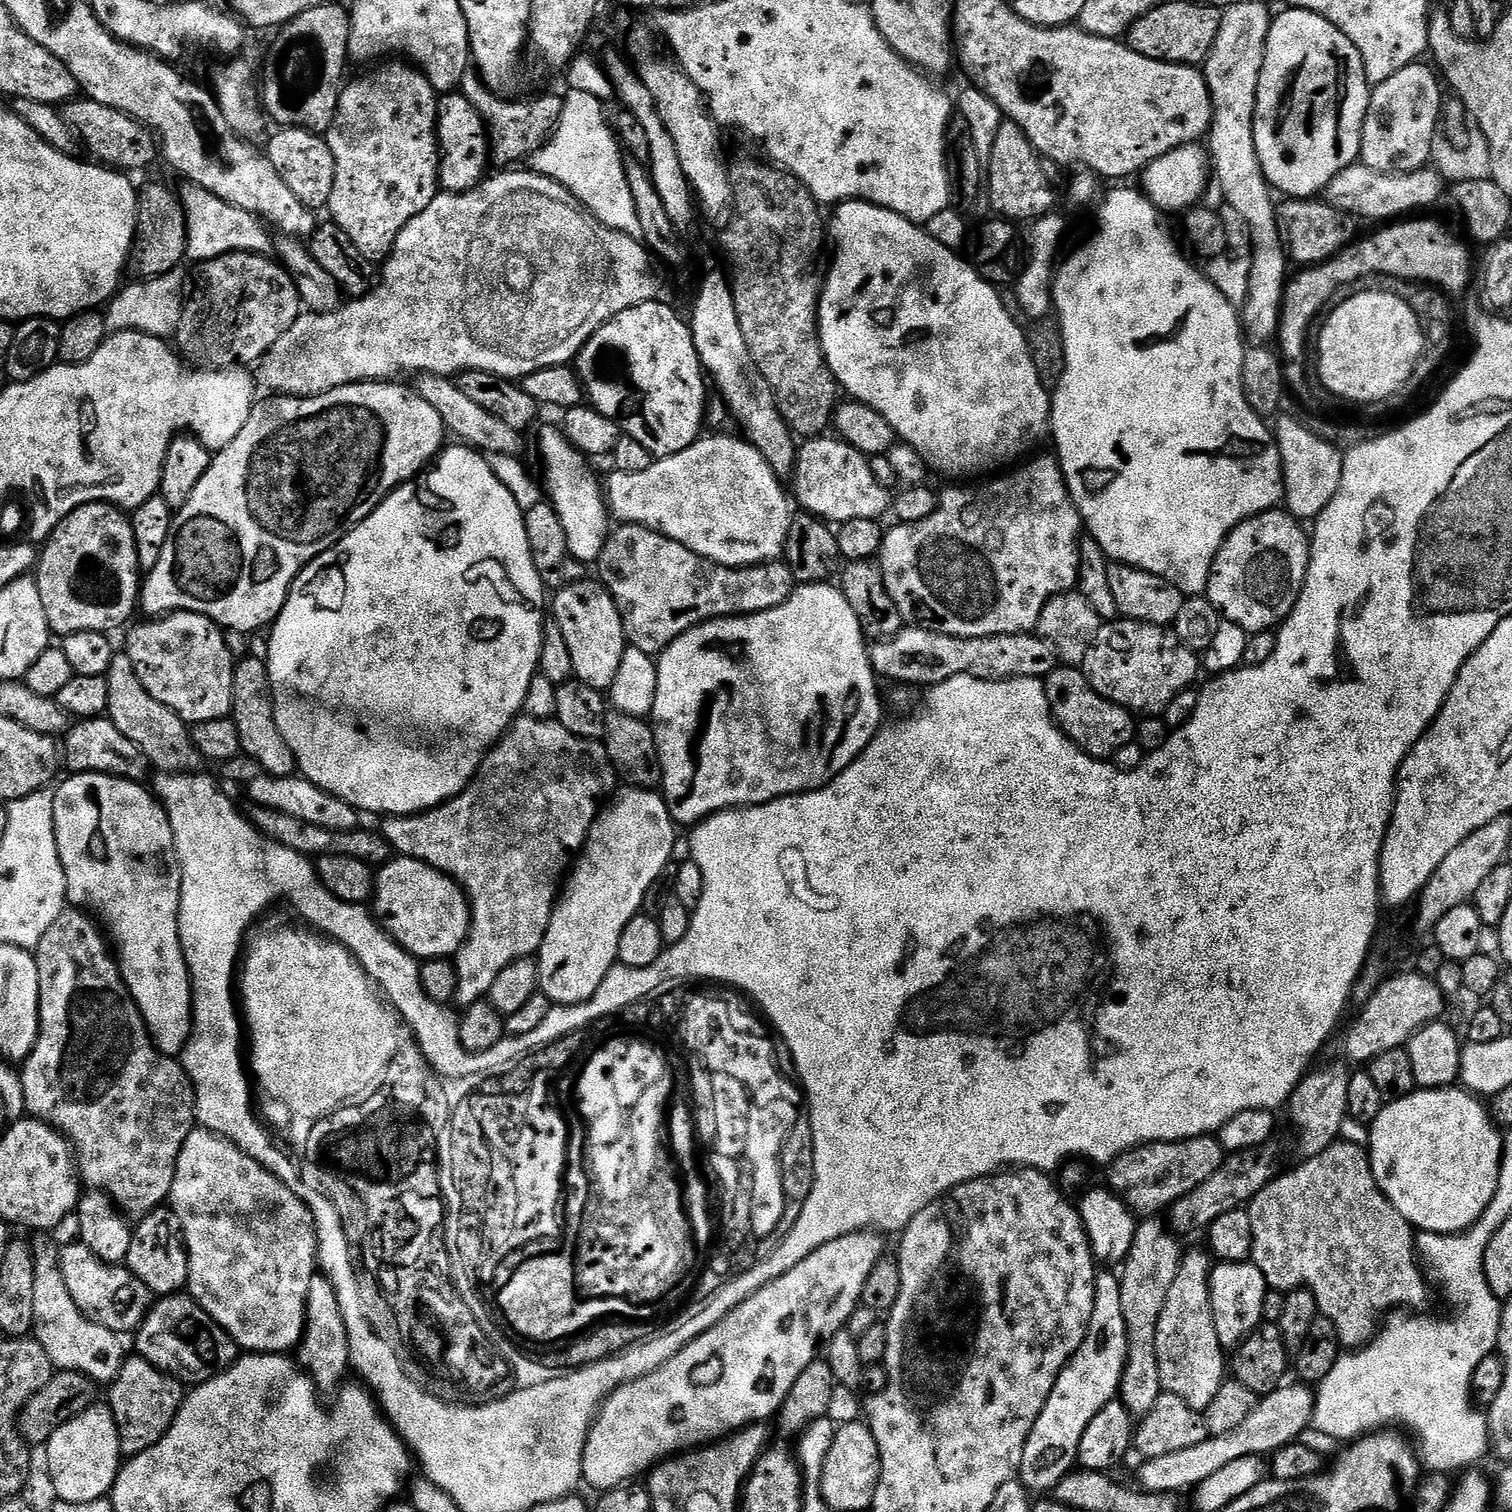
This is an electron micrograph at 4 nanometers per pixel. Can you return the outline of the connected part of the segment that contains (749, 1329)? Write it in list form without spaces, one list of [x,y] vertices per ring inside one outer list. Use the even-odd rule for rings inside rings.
[[[865,1230],[863,1232],[852,1232],[849,1236],[843,1236],[842,1238],[836,1238],[834,1242],[826,1242],[826,1246],[814,1250],[814,1254],[810,1254],[810,1258],[802,1258],[802,1262],[798,1262],[798,1266],[794,1266],[794,1270],[782,1274],[777,1280],[772,1280],[762,1290],[758,1290],[754,1296],[743,1300],[729,1316],[722,1318],[722,1322],[718,1322],[708,1332],[702,1333],[696,1340],[691,1340],[666,1366],[654,1370],[654,1374],[648,1374],[646,1378],[624,1384],[619,1391],[613,1392],[605,1401],[604,1407],[601,1408],[600,1414],[596,1417],[588,1435],[586,1450],[584,1451],[583,1474],[586,1484],[589,1484],[592,1488],[600,1488],[599,1490],[611,1490],[631,1485],[633,1482],[639,1481],[636,1479],[640,1475],[641,1479],[645,1474],[651,1472],[665,1458],[671,1458],[683,1453],[685,1450],[695,1450],[713,1442],[719,1442],[729,1434],[738,1432],[741,1428],[746,1428],[750,1424],[771,1421],[771,1416],[773,1419],[779,1413],[780,1407],[786,1402],[794,1382],[798,1382],[798,1374],[802,1374],[802,1370],[806,1370],[806,1366],[810,1366],[813,1360],[817,1359],[819,1352],[816,1351],[819,1348],[821,1351],[825,1342],[837,1336],[838,1333],[845,1331],[849,1320],[852,1319],[857,1308],[861,1307],[864,1299],[866,1278],[870,1278],[870,1270],[874,1270],[874,1266],[885,1255],[884,1240],[883,1235],[872,1230]]]

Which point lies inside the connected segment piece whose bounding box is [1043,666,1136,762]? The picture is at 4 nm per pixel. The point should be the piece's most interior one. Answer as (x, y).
(1099, 727)

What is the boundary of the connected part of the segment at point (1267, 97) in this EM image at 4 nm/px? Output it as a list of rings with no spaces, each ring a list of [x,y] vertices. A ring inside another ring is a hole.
[[[1289,7],[1287,11],[1273,19],[1266,42],[1266,54],[1262,62],[1262,74],[1258,78],[1258,98],[1254,110],[1254,146],[1258,150],[1258,162],[1262,166],[1262,174],[1268,179],[1273,189],[1277,193],[1284,192],[1280,194],[1285,197],[1306,200],[1319,197],[1334,177],[1342,174],[1342,170],[1346,170],[1360,160],[1360,139],[1364,129],[1364,119],[1368,113],[1370,85],[1366,78],[1362,54],[1358,54],[1354,42],[1350,42],[1350,38],[1346,38],[1346,34],[1342,34],[1342,30],[1338,30],[1338,26],[1326,22],[1326,18],[1322,18],[1310,10]]]

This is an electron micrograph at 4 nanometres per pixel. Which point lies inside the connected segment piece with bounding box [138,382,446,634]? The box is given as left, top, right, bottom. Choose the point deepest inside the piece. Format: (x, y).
(305, 470)

